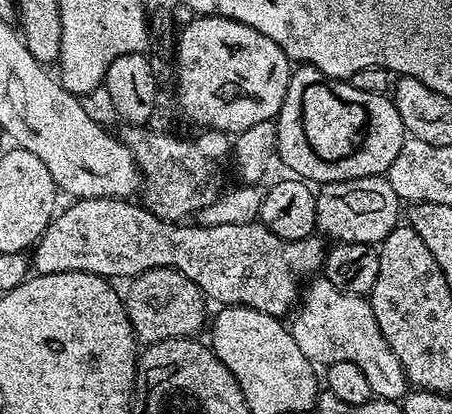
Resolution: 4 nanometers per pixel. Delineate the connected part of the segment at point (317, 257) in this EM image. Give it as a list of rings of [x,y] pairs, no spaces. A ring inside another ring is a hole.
[[[87,198],[73,200],[70,208],[62,207],[32,249],[32,271],[38,276],[86,272],[106,278],[132,278],[147,270],[174,268],[179,274],[191,278],[191,282],[195,282],[195,286],[199,286],[199,290],[210,301],[218,300],[218,305],[238,304],[278,318],[288,317],[298,307],[303,281],[322,271],[327,244],[316,235],[302,240],[281,240],[260,222],[239,226],[198,226],[193,222],[170,222],[159,219],[148,208],[133,202],[129,198]]]

